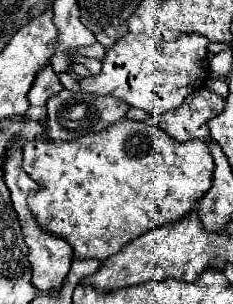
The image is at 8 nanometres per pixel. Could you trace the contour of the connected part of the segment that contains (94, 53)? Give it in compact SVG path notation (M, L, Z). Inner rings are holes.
M95 43L89 47L78 48L75 52L75 56L85 56L88 58L94 58L97 60L101 60L104 56L105 50L100 43Z

